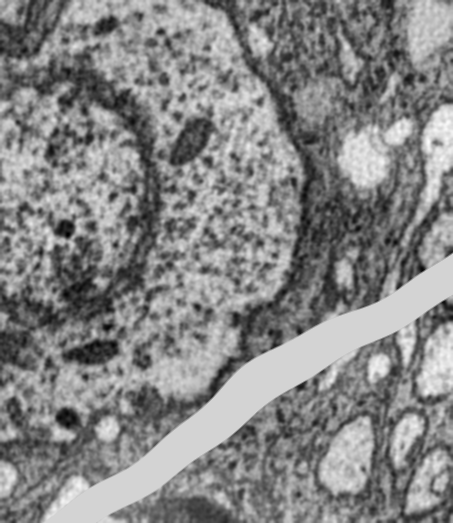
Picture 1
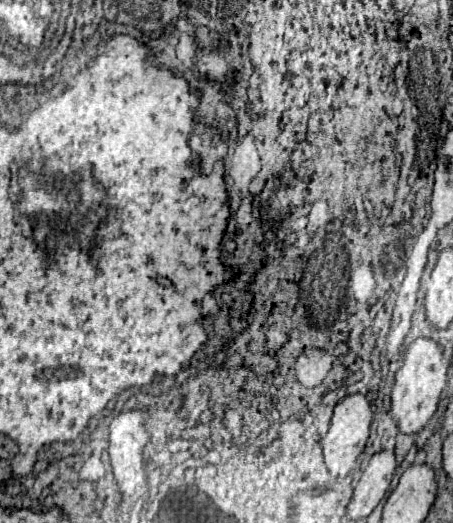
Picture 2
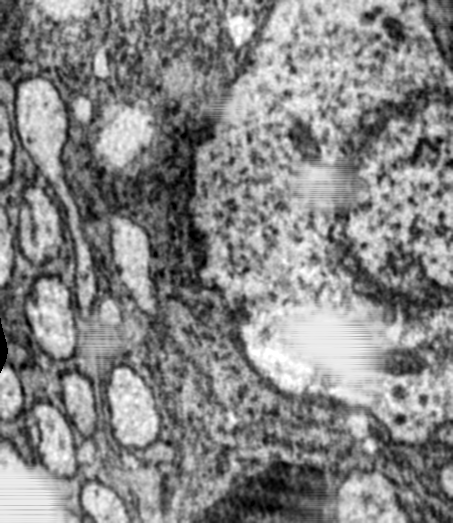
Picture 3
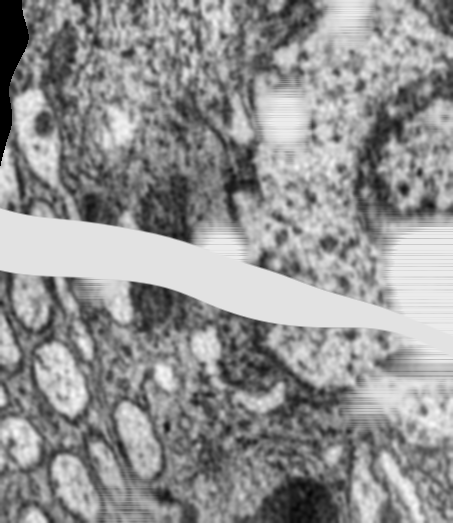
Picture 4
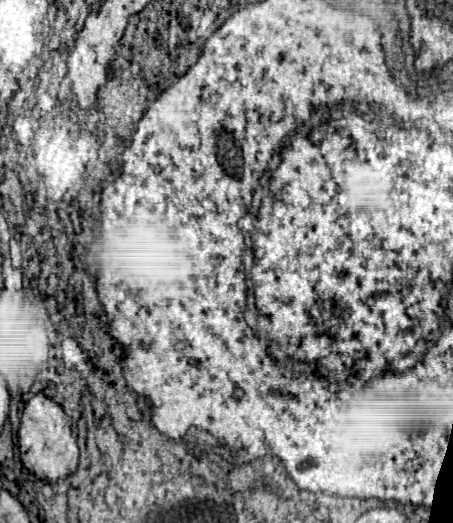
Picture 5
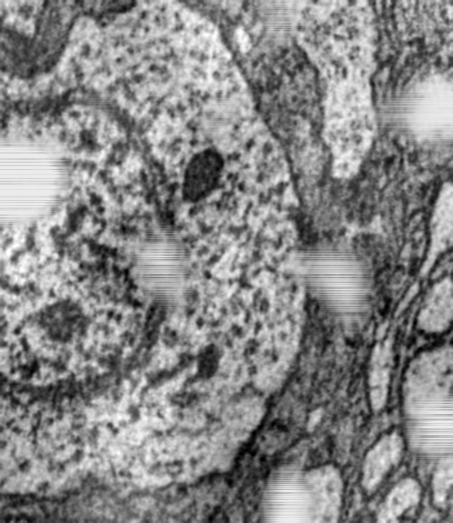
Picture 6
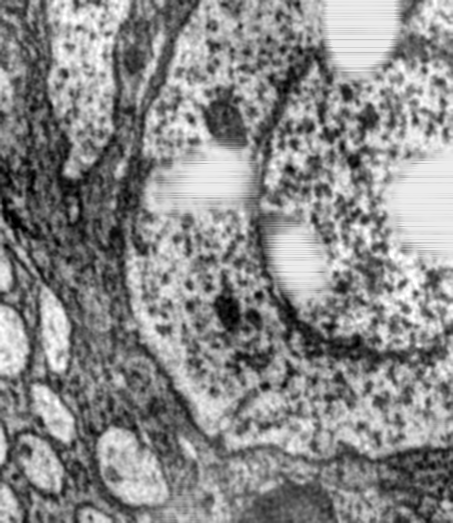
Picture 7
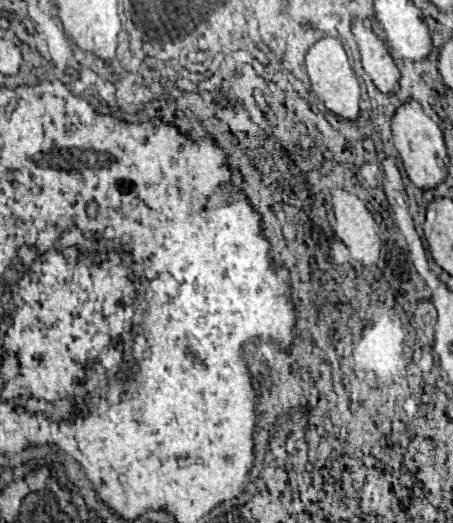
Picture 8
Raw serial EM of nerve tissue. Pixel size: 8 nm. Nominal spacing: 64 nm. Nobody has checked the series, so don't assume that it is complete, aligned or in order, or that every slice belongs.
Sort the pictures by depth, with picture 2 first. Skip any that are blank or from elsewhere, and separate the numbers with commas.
2, 4, 8, 3, 1, 5, 6, 7

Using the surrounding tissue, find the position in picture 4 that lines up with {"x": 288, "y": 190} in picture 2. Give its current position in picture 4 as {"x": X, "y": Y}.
{"x": 201, "y": 153}

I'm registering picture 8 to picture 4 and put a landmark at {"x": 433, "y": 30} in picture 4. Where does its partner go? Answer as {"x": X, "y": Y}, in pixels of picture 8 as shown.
{"x": 70, "y": 441}

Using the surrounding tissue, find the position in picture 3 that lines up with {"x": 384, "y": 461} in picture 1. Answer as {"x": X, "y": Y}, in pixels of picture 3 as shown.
{"x": 95, "y": 413}

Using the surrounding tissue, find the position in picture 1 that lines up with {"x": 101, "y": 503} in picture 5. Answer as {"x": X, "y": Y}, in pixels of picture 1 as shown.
{"x": 285, "y": 516}

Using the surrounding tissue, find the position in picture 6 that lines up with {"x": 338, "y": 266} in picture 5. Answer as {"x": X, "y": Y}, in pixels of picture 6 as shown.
{"x": 65, "y": 270}

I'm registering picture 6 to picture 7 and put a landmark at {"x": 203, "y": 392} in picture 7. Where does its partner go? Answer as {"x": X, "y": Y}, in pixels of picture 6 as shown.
{"x": 236, "y": 434}

